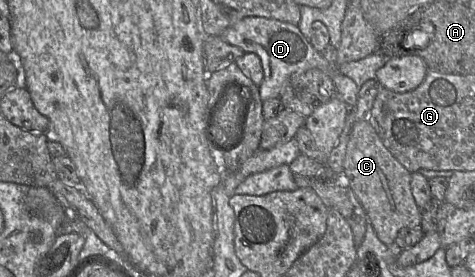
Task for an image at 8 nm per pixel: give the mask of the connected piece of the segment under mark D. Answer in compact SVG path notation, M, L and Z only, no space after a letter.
M249 16L228 27L220 37L227 43L241 48L245 53L255 53L260 58L264 77L259 85L259 92L263 102L280 98L281 91L292 74L311 68L320 69L332 79L336 95L350 108L354 107L357 102L359 86L349 77L343 75L335 63L328 62L322 52L314 49L297 25L275 19Z

